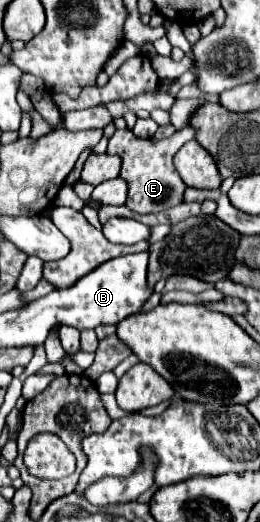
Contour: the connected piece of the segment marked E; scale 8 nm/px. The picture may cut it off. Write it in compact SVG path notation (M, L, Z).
M187 126L183 130L177 130L173 136L169 138L161 138L161 140L151 140L151 138L137 138L131 130L115 130L115 134L109 140L109 154L117 154L123 158L123 166L121 166L121 178L127 182L129 186L129 194L127 194L127 208L139 214L147 214L147 212L163 212L167 208L179 206L183 204L183 196L185 196L185 182L179 178L179 172L175 172L173 166L173 156L177 154L177 150L195 138L195 128Z

